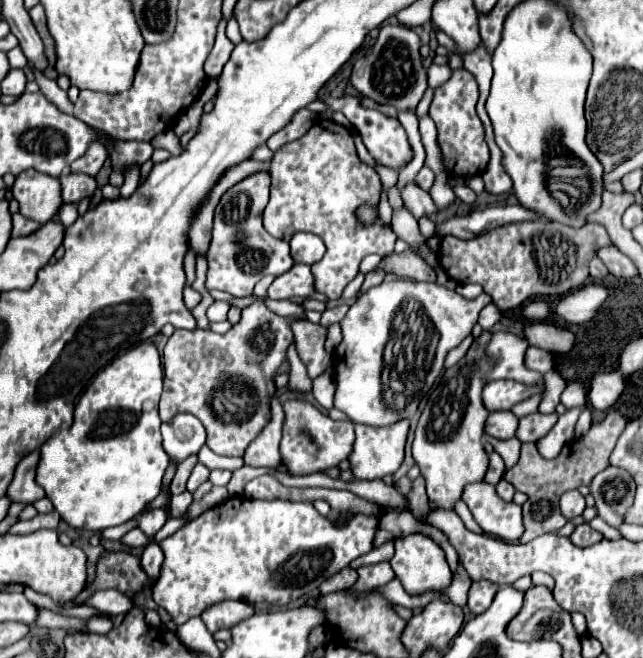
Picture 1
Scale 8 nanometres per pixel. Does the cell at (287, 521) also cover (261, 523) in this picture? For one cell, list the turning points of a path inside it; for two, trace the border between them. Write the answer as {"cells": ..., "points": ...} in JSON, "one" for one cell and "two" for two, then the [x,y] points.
{"cells":"one","points":[[272,513]]}

